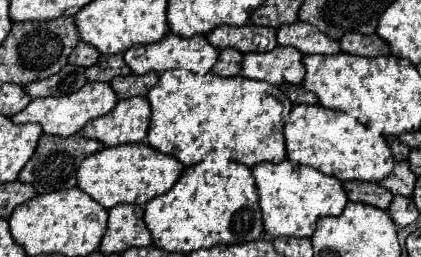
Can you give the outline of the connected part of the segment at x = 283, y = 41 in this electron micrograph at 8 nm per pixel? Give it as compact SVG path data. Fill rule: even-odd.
M296 21L292 25L282 25L278 29L278 45L290 45L302 51L304 55L320 53L320 55L334 55L340 51L338 41L326 37L320 29L314 29L314 25Z

